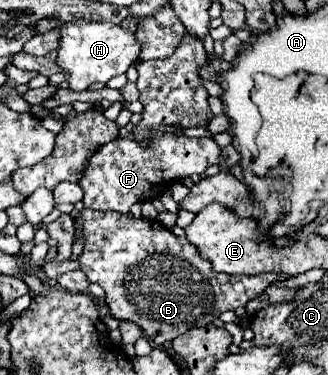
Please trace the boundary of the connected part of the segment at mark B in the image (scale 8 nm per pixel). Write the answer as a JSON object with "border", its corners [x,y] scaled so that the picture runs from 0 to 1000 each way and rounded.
{"border":[[[250,560],[250,603],[256,603],[256,672],[238,699],[250,704],[250,725],[274,752],[293,752],[323,779],[323,805],[335,837],[354,853],[409,853],[482,928],[561,891],[591,869],[646,864],[689,827],[744,821],[768,795],[793,789],[805,768],[805,736],[701,736],[665,731],[640,709],[634,693],[610,688],[598,656],[579,656],[567,635],[530,629],[500,597],[451,581],[409,581],[402,571],[348,571],[305,560]]]}

